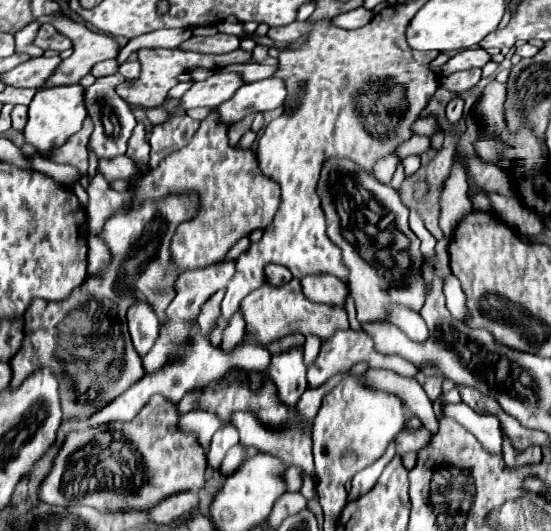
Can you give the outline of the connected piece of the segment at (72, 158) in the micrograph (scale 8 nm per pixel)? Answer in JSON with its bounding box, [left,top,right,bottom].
[42,116,94,174]

